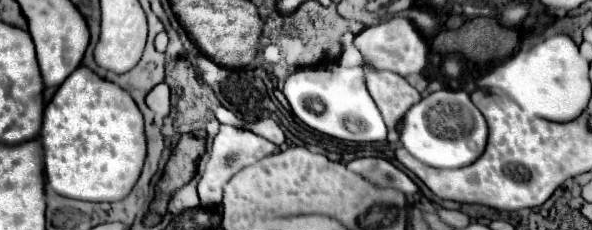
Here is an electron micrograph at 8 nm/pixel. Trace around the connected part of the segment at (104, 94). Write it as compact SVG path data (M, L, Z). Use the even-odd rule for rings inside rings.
M78 67L62 85L60 89L54 93L52 101L48 103L48 107L44 109L44 121L42 121L42 131L40 131L40 147L42 147L42 177L44 177L44 201L45 200L45 183L48 181L48 185L62 197L70 197L70 199L80 199L80 201L120 201L128 195L128 191L134 187L138 175L140 175L140 169L142 169L142 163L144 163L144 157L146 157L146 139L144 139L144 119L136 107L136 103L132 101L132 97L122 91L118 85L110 83L110 81L104 81L100 79L96 73L92 73L90 69L86 67Z

